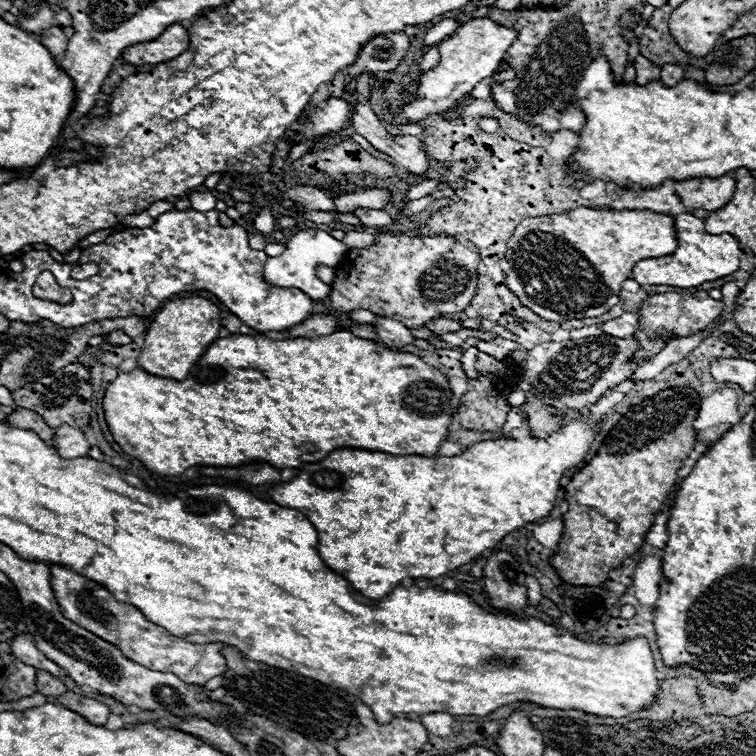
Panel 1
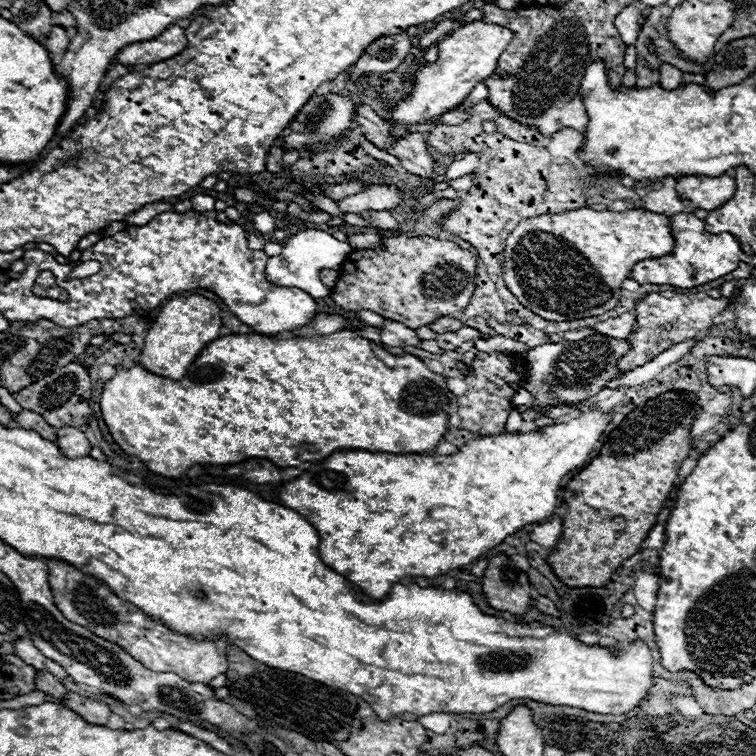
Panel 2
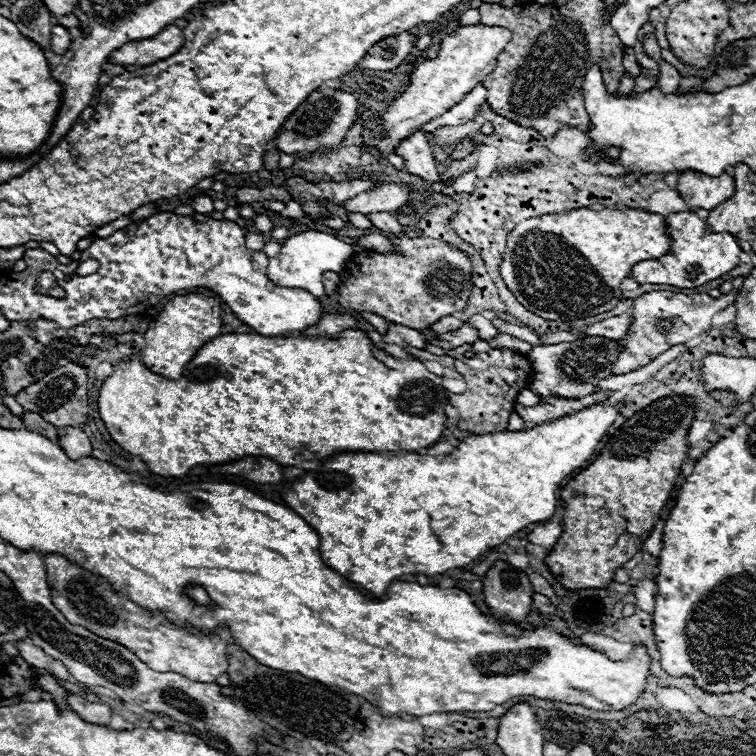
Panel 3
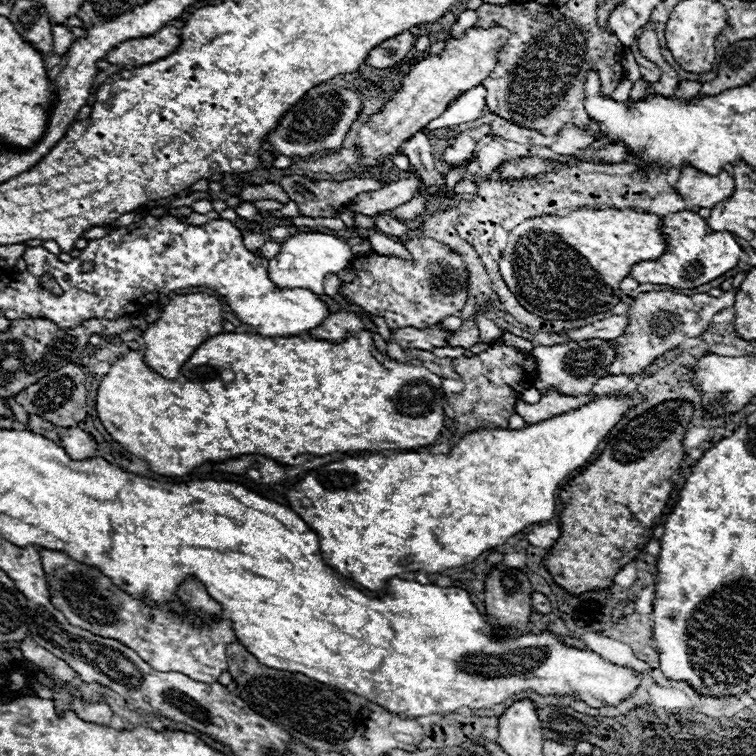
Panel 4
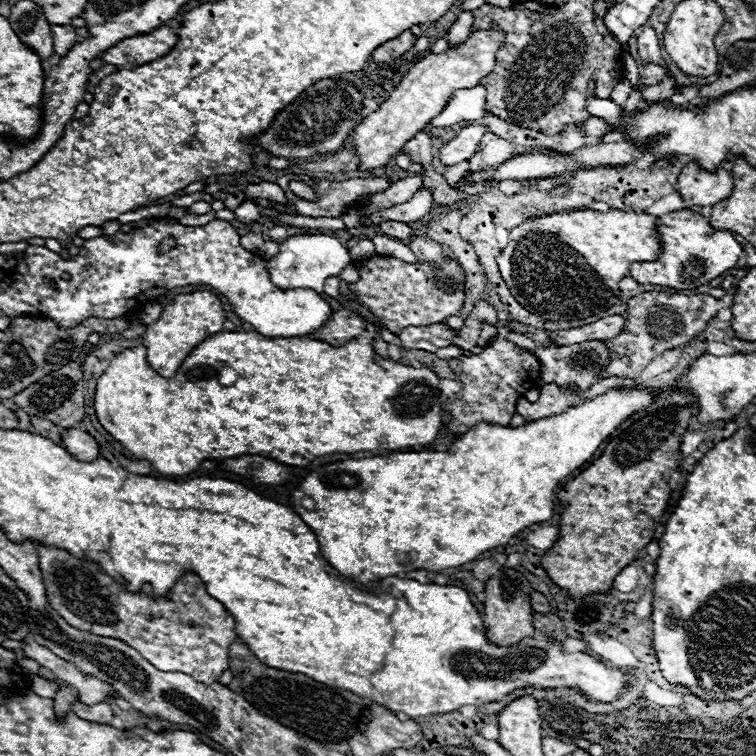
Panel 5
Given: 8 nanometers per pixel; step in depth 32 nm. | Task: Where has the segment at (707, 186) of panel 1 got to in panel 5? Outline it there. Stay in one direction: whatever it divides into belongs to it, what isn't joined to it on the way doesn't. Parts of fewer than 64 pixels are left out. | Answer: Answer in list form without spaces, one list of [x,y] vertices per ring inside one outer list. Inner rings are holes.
[[[690,162],[680,170],[676,190],[690,206],[714,206],[716,202],[726,200],[732,194],[734,182],[732,174],[724,168],[708,172],[696,162]]]

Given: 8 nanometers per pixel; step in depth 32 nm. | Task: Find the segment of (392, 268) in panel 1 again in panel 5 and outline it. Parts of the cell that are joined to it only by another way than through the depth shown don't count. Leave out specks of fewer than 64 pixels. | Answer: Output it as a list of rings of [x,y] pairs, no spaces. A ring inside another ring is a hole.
[[[416,236],[410,242],[410,248],[420,260],[424,260],[424,264],[408,264],[392,256],[374,256],[356,262],[360,280],[350,284],[356,300],[382,318],[384,326],[392,334],[398,334],[408,326],[444,322],[454,316],[464,302],[464,272],[456,260],[444,256],[442,244]]]

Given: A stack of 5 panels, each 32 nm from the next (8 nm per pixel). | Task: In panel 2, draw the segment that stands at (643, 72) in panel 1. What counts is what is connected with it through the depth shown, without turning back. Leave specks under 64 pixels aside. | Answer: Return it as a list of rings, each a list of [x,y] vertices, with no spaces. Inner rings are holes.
[[[638,58],[638,66],[636,66],[636,88],[644,90],[650,88],[652,84],[658,84],[658,70],[652,72],[640,58]]]

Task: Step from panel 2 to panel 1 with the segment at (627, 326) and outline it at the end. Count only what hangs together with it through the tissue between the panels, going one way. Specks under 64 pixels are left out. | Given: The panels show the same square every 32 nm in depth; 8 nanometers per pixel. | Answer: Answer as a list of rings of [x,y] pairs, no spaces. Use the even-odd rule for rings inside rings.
[[[626,312],[620,318],[602,322],[600,328],[608,336],[614,336],[614,338],[630,338],[636,332],[636,328],[638,328],[638,314],[636,312]]]

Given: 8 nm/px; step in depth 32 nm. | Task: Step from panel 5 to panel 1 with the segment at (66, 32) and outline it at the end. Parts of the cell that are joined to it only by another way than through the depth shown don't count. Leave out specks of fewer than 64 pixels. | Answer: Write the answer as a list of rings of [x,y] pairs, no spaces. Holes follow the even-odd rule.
[[[52,26],[50,30],[46,30],[42,34],[42,42],[44,42],[44,46],[48,46],[48,50],[52,54],[64,54],[66,46],[68,46],[68,38],[64,36],[60,26]]]

